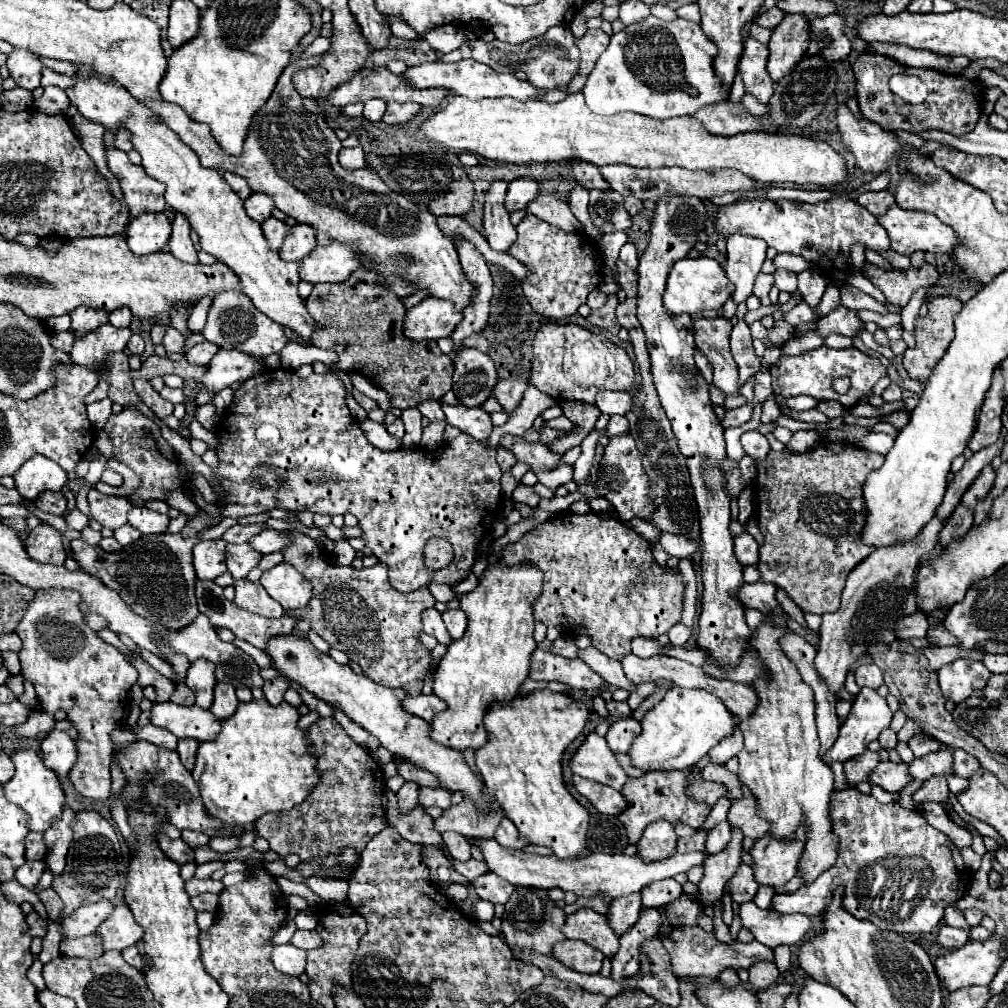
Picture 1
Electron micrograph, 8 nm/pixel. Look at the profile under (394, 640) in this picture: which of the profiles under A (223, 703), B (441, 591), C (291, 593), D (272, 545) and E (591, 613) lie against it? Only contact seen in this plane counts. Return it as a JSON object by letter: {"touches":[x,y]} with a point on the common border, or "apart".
{"A":"apart","B":{"touches":[431,593]},"C":{"touches":[306,579]},"D":{"touches":[292,542]},"E":"apart"}

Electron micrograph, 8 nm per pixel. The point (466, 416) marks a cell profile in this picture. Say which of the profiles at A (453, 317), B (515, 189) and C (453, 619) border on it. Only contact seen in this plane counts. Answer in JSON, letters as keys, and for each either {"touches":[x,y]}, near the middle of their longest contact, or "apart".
{"A":"apart","B":"apart","C":"apart"}

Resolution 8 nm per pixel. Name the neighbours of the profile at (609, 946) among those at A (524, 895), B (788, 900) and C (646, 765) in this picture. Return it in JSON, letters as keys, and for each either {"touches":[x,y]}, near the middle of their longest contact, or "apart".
{"A":{"touches":[562,931]},"B":"apart","C":"apart"}

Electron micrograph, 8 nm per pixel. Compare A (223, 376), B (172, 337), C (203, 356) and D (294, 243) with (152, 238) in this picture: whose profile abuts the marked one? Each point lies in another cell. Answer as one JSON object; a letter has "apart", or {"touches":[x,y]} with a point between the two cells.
{"A":"apart","B":"apart","C":"apart","D":"apart"}

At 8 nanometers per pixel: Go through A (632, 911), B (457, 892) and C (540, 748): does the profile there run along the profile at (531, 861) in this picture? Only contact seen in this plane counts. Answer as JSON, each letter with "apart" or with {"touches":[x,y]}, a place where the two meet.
{"A":{"touches":[626,895]},"B":"apart","C":{"touches":[565,857]}}

